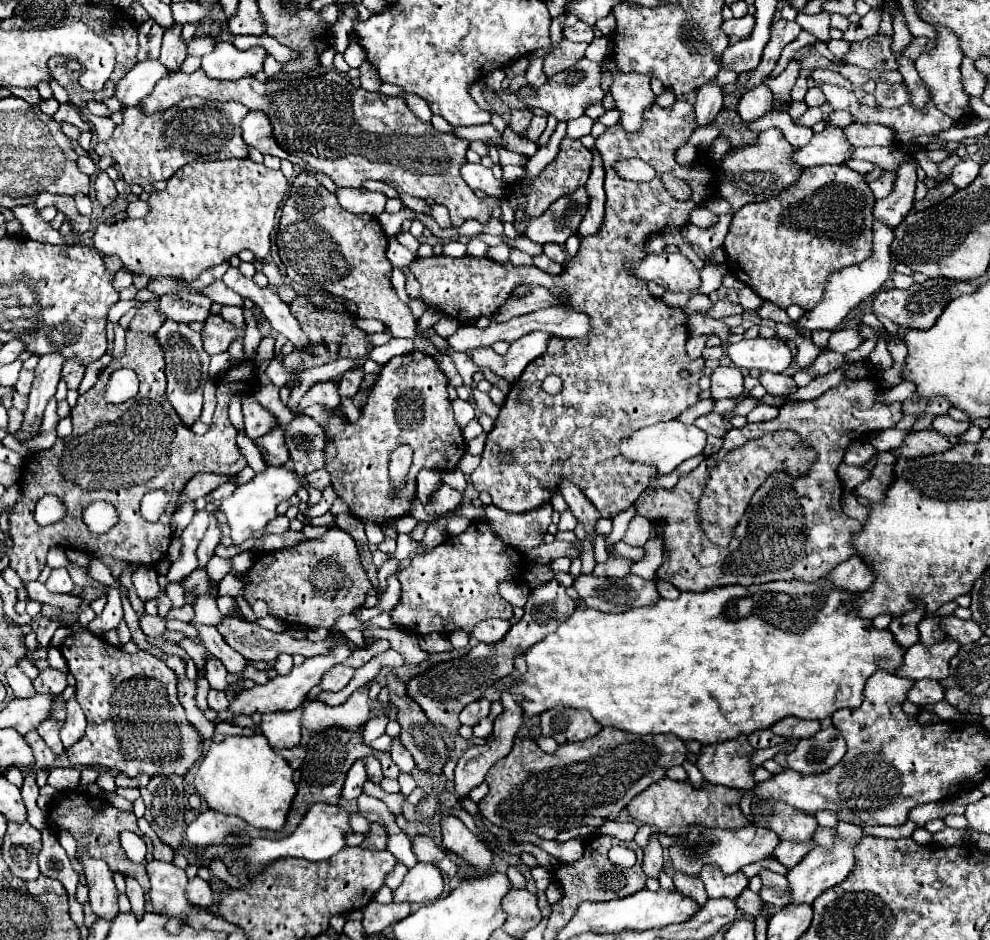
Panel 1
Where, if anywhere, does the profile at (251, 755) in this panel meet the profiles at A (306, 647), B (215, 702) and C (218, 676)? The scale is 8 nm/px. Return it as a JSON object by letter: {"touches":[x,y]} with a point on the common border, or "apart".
{"A":"apart","B":"apart","C":"apart"}

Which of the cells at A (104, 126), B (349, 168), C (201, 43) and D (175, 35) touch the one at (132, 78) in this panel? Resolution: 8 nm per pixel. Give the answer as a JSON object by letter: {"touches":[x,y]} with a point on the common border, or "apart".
{"A":"apart","B":{"touches":[153,88]},"C":"apart","D":{"touches":[164,65]}}

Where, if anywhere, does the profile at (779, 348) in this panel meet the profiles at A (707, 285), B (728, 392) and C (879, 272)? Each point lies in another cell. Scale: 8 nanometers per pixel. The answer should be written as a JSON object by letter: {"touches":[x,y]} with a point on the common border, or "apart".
{"A":"apart","B":{"touches":[738,368]},"C":"apart"}

